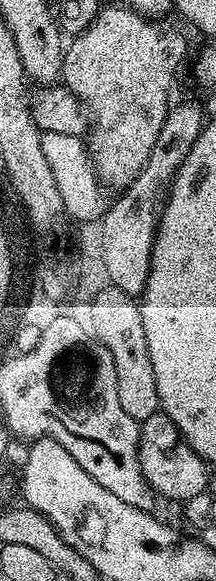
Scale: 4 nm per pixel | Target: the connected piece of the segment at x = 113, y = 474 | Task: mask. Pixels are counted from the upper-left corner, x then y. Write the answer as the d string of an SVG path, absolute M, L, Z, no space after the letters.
M112 374L104 379L100 398L96 398L95 403L97 408L94 408L94 423L86 428L86 438L96 438L98 468L102 468L100 486L104 486L104 490L112 490L112 494L128 502L128 506L153 509L156 493L146 484L142 464L138 460L138 449L142 447L142 430L139 421L129 416L124 411L124 406L120 406L120 394L116 390Z

